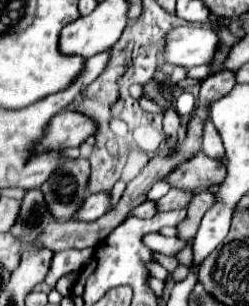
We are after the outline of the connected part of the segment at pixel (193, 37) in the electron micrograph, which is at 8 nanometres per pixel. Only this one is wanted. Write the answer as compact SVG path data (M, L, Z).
M179 26L165 36L165 64L193 68L209 64L219 38L205 26Z

